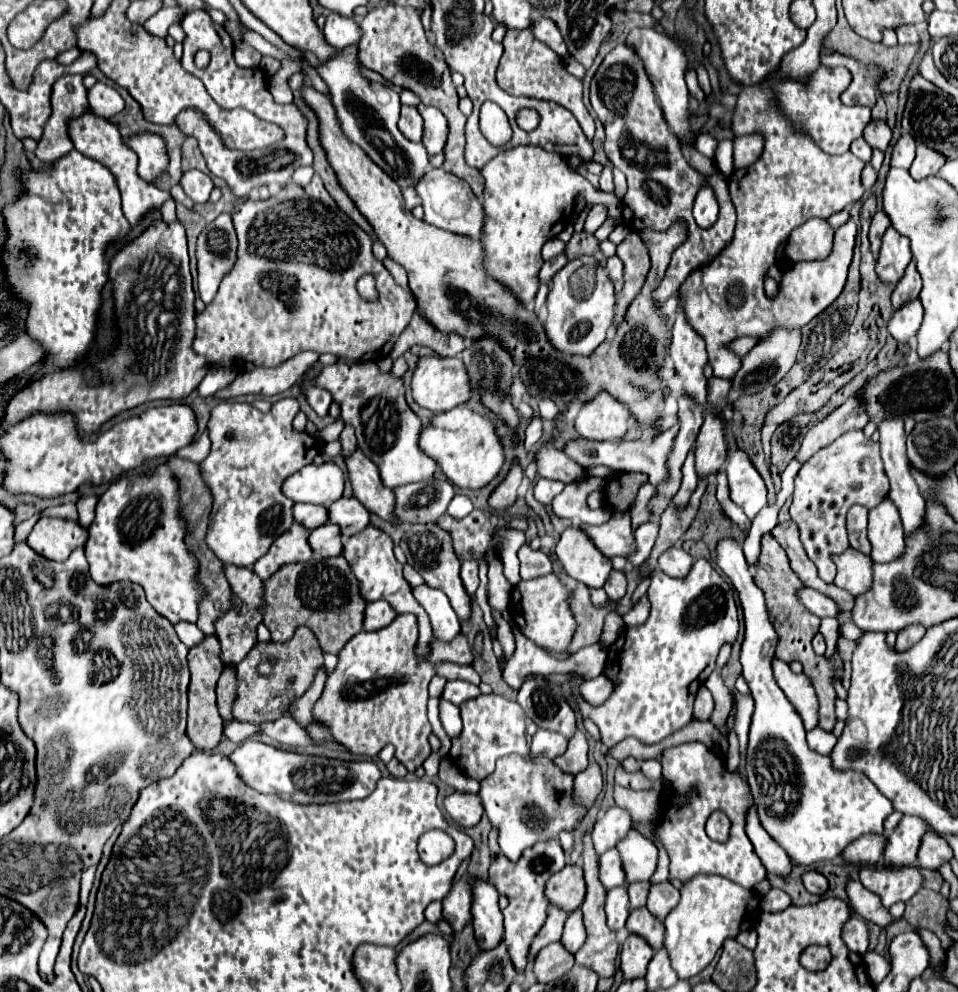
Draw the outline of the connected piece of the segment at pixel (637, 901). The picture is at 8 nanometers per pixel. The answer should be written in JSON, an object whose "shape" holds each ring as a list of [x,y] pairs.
{"shape":[[[643,882],[643,884],[631,884],[627,890],[629,890],[629,900],[631,900],[631,908],[637,910],[637,908],[643,908],[645,902],[647,902],[647,894],[649,894],[649,882]]]}

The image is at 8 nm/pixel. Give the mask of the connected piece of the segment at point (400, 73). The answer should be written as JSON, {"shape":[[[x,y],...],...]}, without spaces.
{"shape":[[[385,4],[375,10],[371,10],[363,22],[361,22],[361,40],[359,40],[359,62],[367,66],[369,70],[379,72],[385,80],[389,80],[395,86],[401,86],[405,90],[411,90],[421,98],[423,104],[431,104],[443,112],[443,116],[449,122],[449,138],[443,148],[443,168],[451,174],[465,174],[469,178],[469,186],[475,192],[477,198],[483,194],[483,176],[479,170],[465,164],[463,158],[463,146],[465,146],[465,116],[457,108],[457,92],[451,82],[451,74],[447,64],[437,56],[437,50],[429,40],[425,38],[425,30],[419,18],[419,12],[415,8],[403,8],[397,4]]]}

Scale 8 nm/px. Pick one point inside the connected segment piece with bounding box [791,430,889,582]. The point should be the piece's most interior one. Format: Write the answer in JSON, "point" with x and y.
{"point":[849,471]}

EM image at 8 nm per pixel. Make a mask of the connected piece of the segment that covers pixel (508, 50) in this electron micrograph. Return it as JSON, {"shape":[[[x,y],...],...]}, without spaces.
{"shape":[[[507,30],[505,38],[503,38],[503,48],[505,50],[503,50],[503,56],[501,56],[501,62],[497,68],[499,86],[513,96],[527,96],[527,98],[559,102],[577,118],[583,132],[591,140],[595,134],[595,124],[593,124],[593,118],[583,104],[581,80],[567,74],[563,60],[549,46],[535,40],[531,30]]]}

